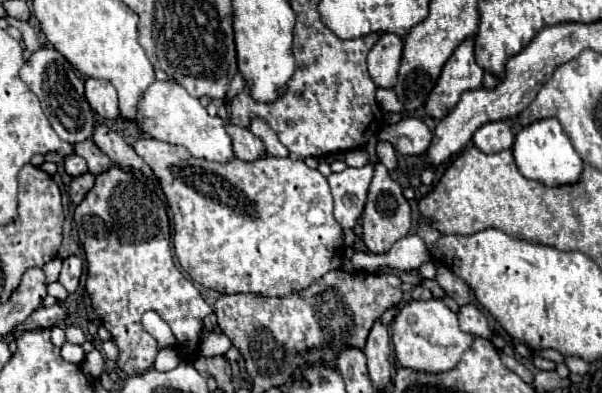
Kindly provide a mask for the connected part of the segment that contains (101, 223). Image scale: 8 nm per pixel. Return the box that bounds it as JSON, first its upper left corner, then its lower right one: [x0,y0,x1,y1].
[74,165,212,375]

